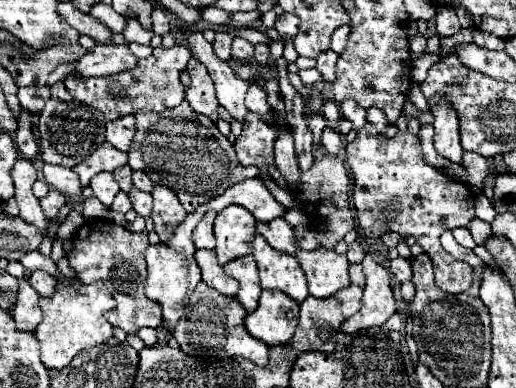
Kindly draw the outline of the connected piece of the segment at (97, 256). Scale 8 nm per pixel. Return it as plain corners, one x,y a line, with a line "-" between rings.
92,219
78,229
72,241
72,251
68,253
68,263
76,271
76,279
80,283
102,281
108,287
108,291
118,303
118,307
112,313
108,313
110,317
108,323
120,327
126,333
138,333
142,327
158,329
162,325
160,305
156,301
150,301
144,293
144,283
148,277
144,259
146,247
148,247
148,231
132,233
116,223
110,225
108,221

